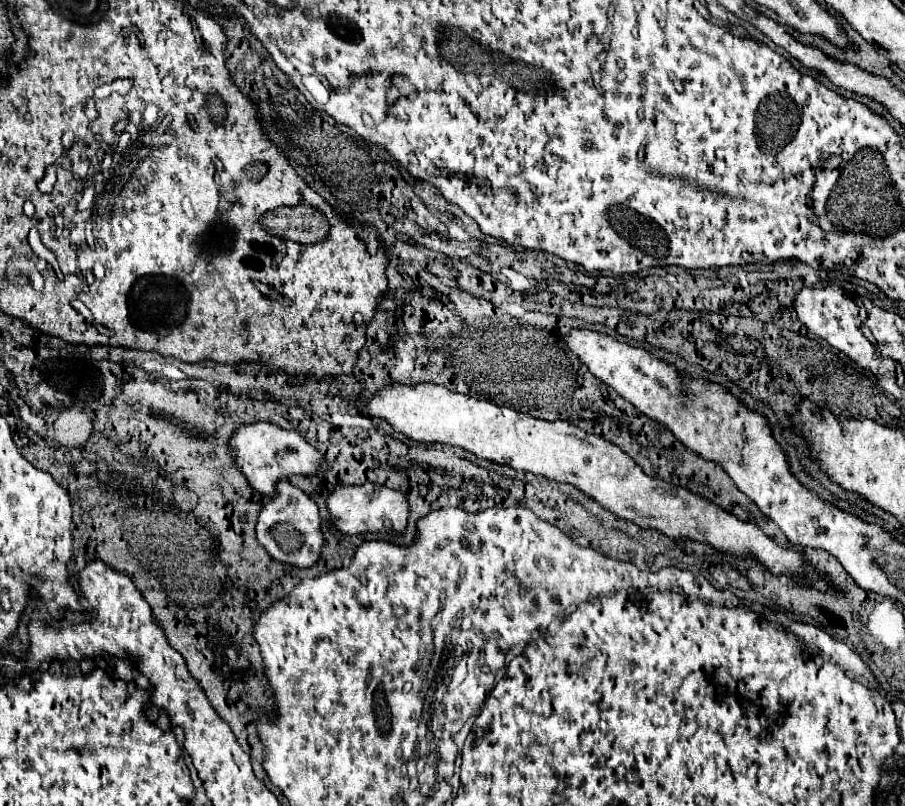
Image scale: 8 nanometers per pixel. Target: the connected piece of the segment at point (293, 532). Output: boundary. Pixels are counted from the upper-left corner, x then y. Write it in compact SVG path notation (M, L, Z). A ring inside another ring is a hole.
M288 480L276 482L276 492L266 502L258 514L256 522L256 538L260 546L266 548L266 552L286 564L294 564L300 568L314 566L320 558L322 548L322 530L320 530L320 516L314 500L306 496L300 488L292 486Z

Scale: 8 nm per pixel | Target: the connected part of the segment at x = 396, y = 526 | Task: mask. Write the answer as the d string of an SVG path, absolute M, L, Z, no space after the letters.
M366 482L362 486L342 486L338 484L326 498L326 508L336 530L342 534L366 534L366 532L404 532L408 520L406 498L382 484Z

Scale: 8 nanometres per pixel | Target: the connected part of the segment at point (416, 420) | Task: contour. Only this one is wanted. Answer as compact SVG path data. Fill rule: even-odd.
M392 382L392 384L384 386L384 388L380 388L374 394L374 398L368 398L368 400L358 398L352 404L358 406L364 414L388 422L394 430L402 432L410 440L416 440L416 442L440 442L440 444L458 446L458 448L464 448L464 450L472 452L478 458L484 458L484 460L506 464L506 466L512 466L516 470L526 470L526 472L532 472L532 474L542 474L542 476L546 476L550 480L568 482L568 484L576 486L578 490L582 490L584 494L592 496L596 502L600 502L604 508L608 508L610 512L614 512L622 520L636 522L638 526L646 526L646 528L656 528L656 530L664 532L670 538L682 538L684 536L684 538L692 538L692 540L698 540L698 542L706 542L706 544L716 546L718 550L732 552L736 556L742 556L742 554L748 552L748 554L756 556L760 562L764 562L768 566L768 570L774 572L774 574L808 576L808 582L814 588L828 590L828 584L820 576L812 574L814 570L804 562L804 556L800 552L774 544L756 526L738 520L736 516L732 516L732 514L724 512L722 508L718 508L708 498L698 496L698 494L690 492L688 488L680 488L680 486L668 484L668 482L664 482L660 478L646 476L642 472L642 468L628 454L624 454L616 444L606 442L604 438L600 438L596 434L586 434L584 430L580 430L578 426L574 426L574 424L570 424L566 420L548 422L548 420L532 418L528 414L510 410L506 406L496 406L492 402L482 402L482 400L476 400L476 398L466 396L466 394L450 392L448 388L438 386L438 384L430 384L430 382L418 382L414 386L412 384L406 386L406 384L400 384L400 382Z

